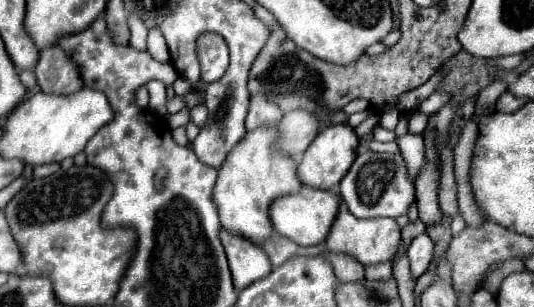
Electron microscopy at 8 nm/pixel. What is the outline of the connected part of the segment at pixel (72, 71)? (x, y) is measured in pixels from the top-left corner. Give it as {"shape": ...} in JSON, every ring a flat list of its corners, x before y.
{"shape":[[44,48,34,68,38,86,48,94,74,94,82,88,78,66,58,48]]}

